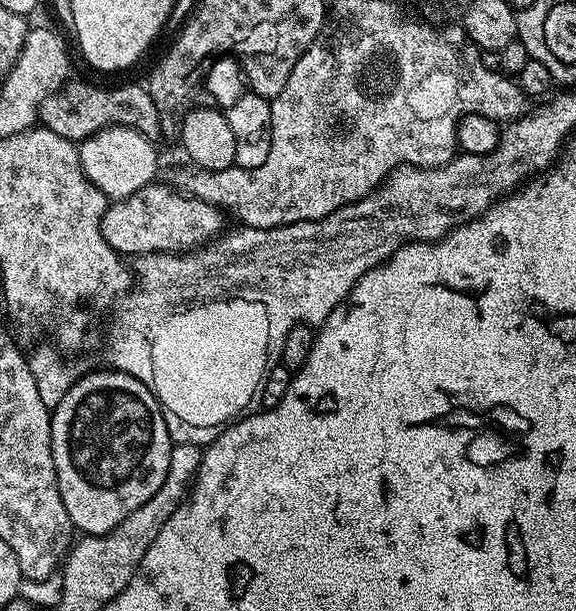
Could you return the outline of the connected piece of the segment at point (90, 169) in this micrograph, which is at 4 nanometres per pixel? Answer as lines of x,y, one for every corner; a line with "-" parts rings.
113,125
80,142
81,166
89,182
99,187
99,191
103,191
110,202
122,201
156,178
153,176
157,173
157,149
153,145
156,144
139,131

